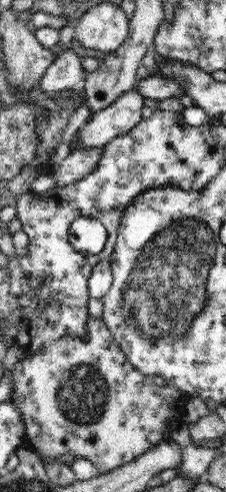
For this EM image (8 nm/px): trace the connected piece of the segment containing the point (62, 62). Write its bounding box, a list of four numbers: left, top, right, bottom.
[40,48,86,97]

